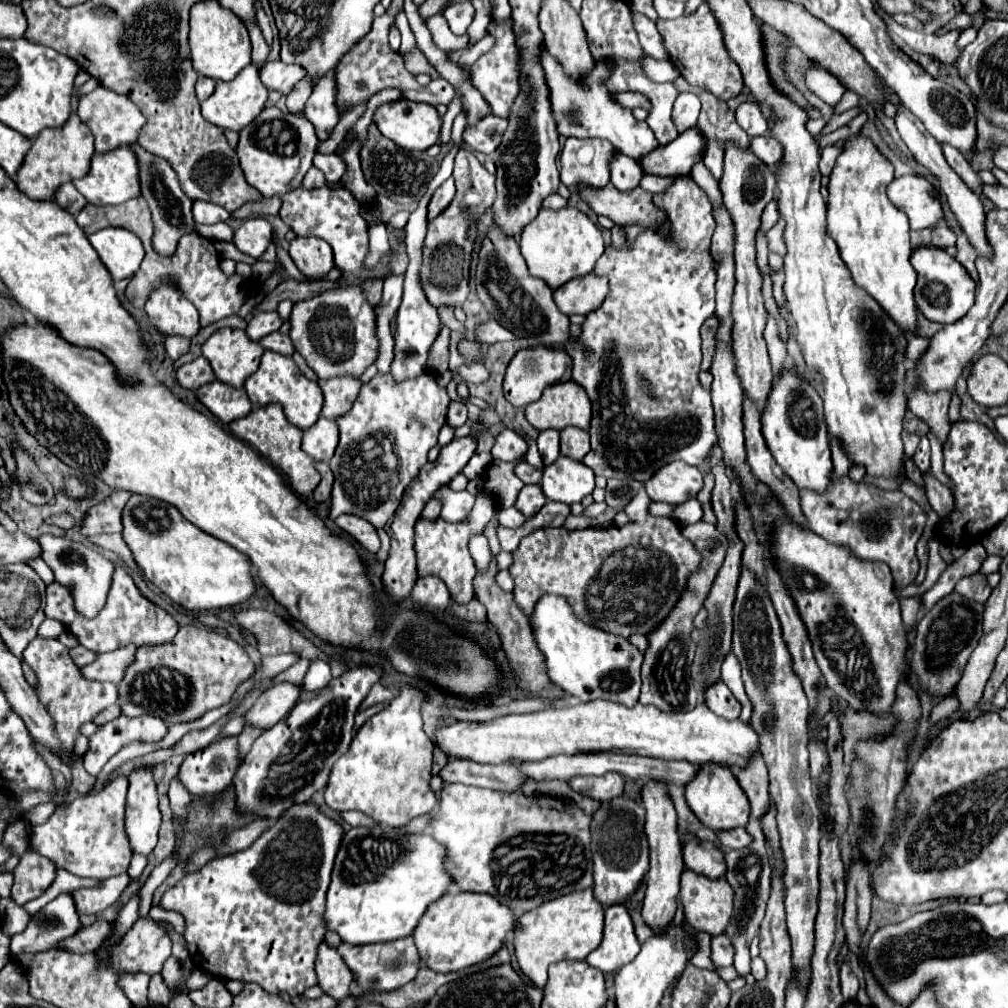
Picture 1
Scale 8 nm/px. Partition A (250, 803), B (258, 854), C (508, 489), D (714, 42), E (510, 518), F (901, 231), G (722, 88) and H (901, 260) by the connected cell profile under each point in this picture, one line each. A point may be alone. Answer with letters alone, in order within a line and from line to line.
A
B
C
D G
E
F H

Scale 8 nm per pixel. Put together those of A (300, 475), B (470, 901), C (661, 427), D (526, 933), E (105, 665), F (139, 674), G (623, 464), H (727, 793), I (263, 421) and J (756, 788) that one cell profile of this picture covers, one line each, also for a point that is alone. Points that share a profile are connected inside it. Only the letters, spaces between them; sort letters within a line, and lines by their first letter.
A I
B
C G
D
E
F
H
J

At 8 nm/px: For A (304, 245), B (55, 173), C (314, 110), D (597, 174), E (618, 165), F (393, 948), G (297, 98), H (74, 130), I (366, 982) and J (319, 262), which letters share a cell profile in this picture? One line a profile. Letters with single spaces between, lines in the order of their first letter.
A J
B H
C
D
E
F I
G

